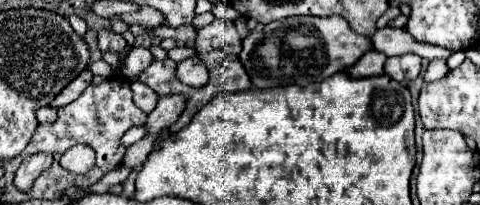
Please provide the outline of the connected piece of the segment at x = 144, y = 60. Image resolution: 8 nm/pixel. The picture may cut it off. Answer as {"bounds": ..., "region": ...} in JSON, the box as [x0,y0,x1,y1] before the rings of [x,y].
{"bounds":[120,48,154,80],"region":[[[132,48],[124,60],[124,66],[120,68],[120,74],[128,80],[138,80],[138,76],[154,62],[150,50],[146,48]]]}

